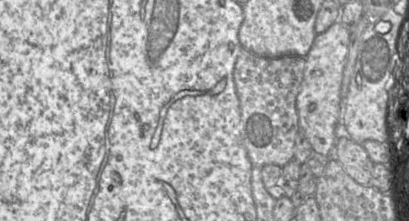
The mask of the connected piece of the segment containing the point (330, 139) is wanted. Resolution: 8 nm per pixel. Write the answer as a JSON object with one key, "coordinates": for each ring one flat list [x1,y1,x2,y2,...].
{"coordinates":[[335,22,326,31,317,34,305,58,303,80,296,98,296,109,299,119,299,129,310,143,315,154,332,156,336,144,336,126,341,112,341,84,343,71,347,63,350,45,350,26]]}

